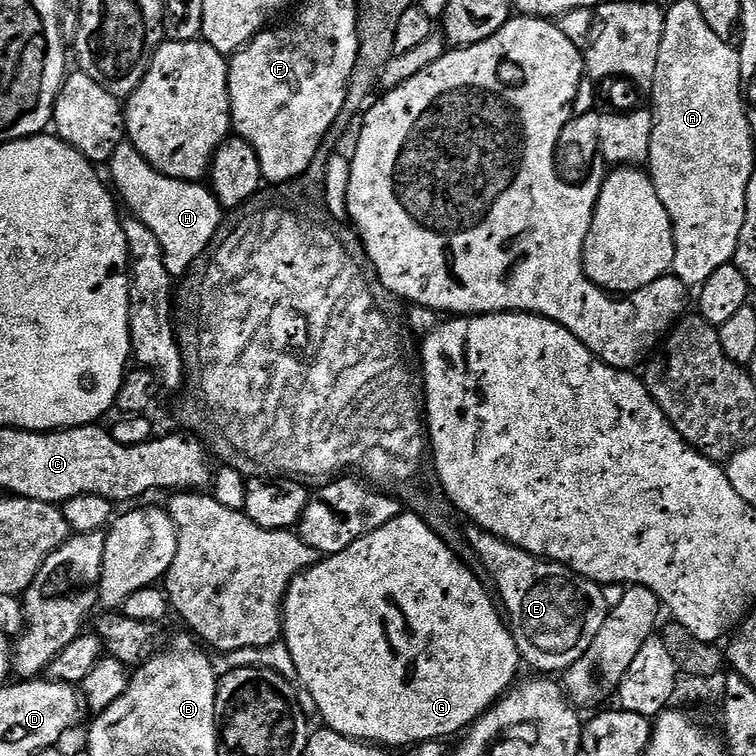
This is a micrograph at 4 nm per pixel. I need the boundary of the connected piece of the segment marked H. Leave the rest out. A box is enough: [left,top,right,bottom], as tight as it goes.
[110,143,222,278]

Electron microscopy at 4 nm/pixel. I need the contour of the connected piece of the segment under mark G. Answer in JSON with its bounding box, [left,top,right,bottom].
[282,514,522,750]

